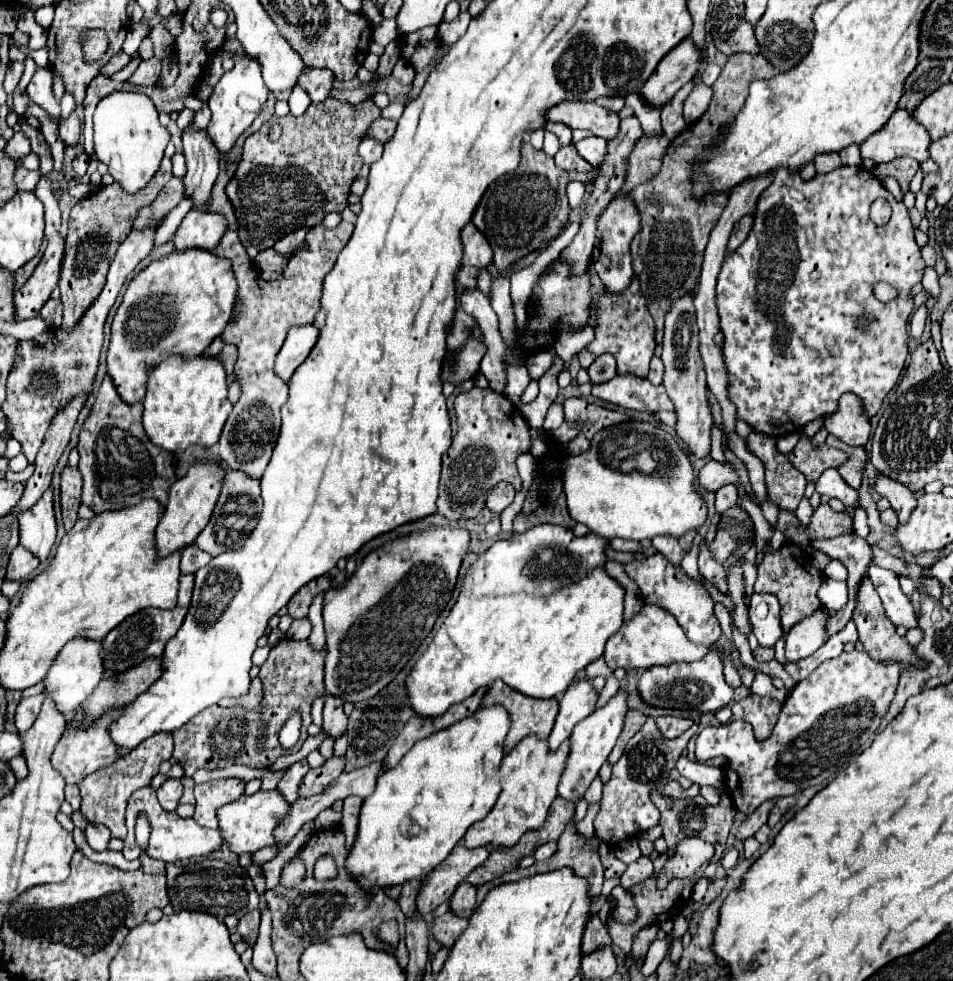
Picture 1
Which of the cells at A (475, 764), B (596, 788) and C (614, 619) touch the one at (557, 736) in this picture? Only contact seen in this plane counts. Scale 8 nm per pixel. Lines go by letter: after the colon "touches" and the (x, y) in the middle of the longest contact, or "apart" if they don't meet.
A: apart
B: apart
C: touches (564, 690)

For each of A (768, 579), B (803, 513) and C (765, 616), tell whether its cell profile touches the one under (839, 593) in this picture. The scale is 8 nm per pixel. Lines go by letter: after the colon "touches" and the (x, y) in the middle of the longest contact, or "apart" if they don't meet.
A: touches (817, 591)
B: apart
C: apart

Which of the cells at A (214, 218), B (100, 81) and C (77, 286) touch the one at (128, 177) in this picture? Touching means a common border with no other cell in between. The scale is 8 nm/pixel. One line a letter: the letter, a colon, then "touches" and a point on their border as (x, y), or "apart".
A: apart
B: touches (96, 108)
C: touches (145, 185)

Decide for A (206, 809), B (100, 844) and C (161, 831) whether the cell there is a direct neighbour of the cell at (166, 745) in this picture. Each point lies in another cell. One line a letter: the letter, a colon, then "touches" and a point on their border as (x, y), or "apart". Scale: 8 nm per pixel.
A: apart
B: touches (104, 825)
C: touches (126, 806)

